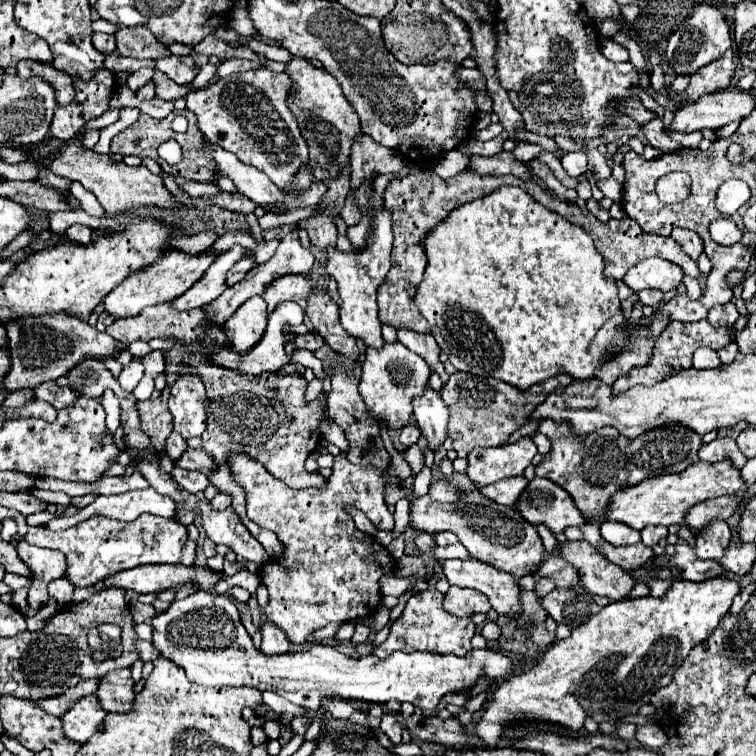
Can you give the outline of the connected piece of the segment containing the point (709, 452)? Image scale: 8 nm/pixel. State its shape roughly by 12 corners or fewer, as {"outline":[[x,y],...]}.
{"outline":[[731,437],[715,439],[699,449],[709,463],[731,459],[737,469],[747,463]]}

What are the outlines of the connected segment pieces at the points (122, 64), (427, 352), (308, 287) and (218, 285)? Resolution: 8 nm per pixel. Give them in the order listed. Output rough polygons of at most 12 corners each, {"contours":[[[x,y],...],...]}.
{"contours":[[[105,55],[104,66],[113,72],[155,68],[150,59]],[[397,327],[397,339],[427,359],[429,367],[449,379],[431,333]],[[285,275],[265,293],[267,311],[277,303],[301,301],[315,293],[305,275]],[[241,245],[221,253],[191,291],[173,301],[191,311],[227,289],[227,271],[247,255]]]}

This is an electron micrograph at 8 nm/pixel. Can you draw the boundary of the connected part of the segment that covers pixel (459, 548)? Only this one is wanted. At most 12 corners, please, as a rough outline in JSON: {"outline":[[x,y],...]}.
{"outline":[[456,542],[435,547],[433,557],[441,559],[470,559],[469,552]]}

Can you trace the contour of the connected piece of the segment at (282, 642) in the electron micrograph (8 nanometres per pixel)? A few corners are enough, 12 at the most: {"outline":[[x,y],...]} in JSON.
{"outline":[[263,623],[261,651],[287,653],[287,635],[273,623]]}

